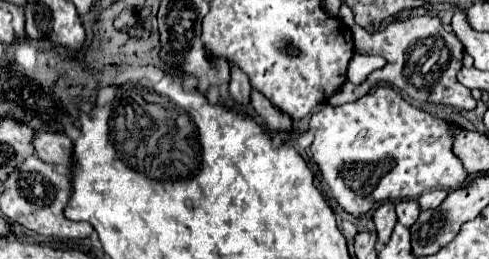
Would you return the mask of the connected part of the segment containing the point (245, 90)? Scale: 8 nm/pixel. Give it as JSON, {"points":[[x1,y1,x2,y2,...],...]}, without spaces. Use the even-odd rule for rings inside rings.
{"points":[[237,67,231,69,231,83,229,83,231,99,237,105,249,105,251,103,251,85,243,71,237,71]]}

